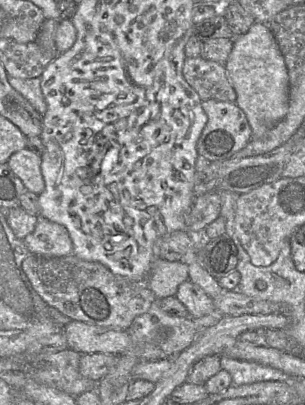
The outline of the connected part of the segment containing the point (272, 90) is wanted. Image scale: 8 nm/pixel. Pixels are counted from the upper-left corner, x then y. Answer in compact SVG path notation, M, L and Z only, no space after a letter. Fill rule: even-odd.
M255 22L249 31L233 39L232 51L225 63L236 92L236 105L245 113L252 139L262 138L289 109L289 75L285 59L268 24Z

